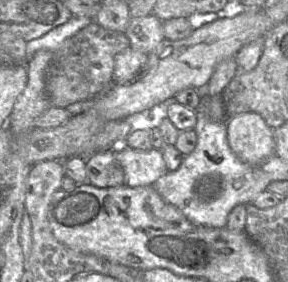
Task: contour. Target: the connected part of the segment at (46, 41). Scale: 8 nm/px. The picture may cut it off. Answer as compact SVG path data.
M72 16L66 23L50 30L45 35L27 42L26 55L27 63L34 54L42 49L55 52L62 47L64 42L74 36L78 31L85 28L93 19L82 16Z

